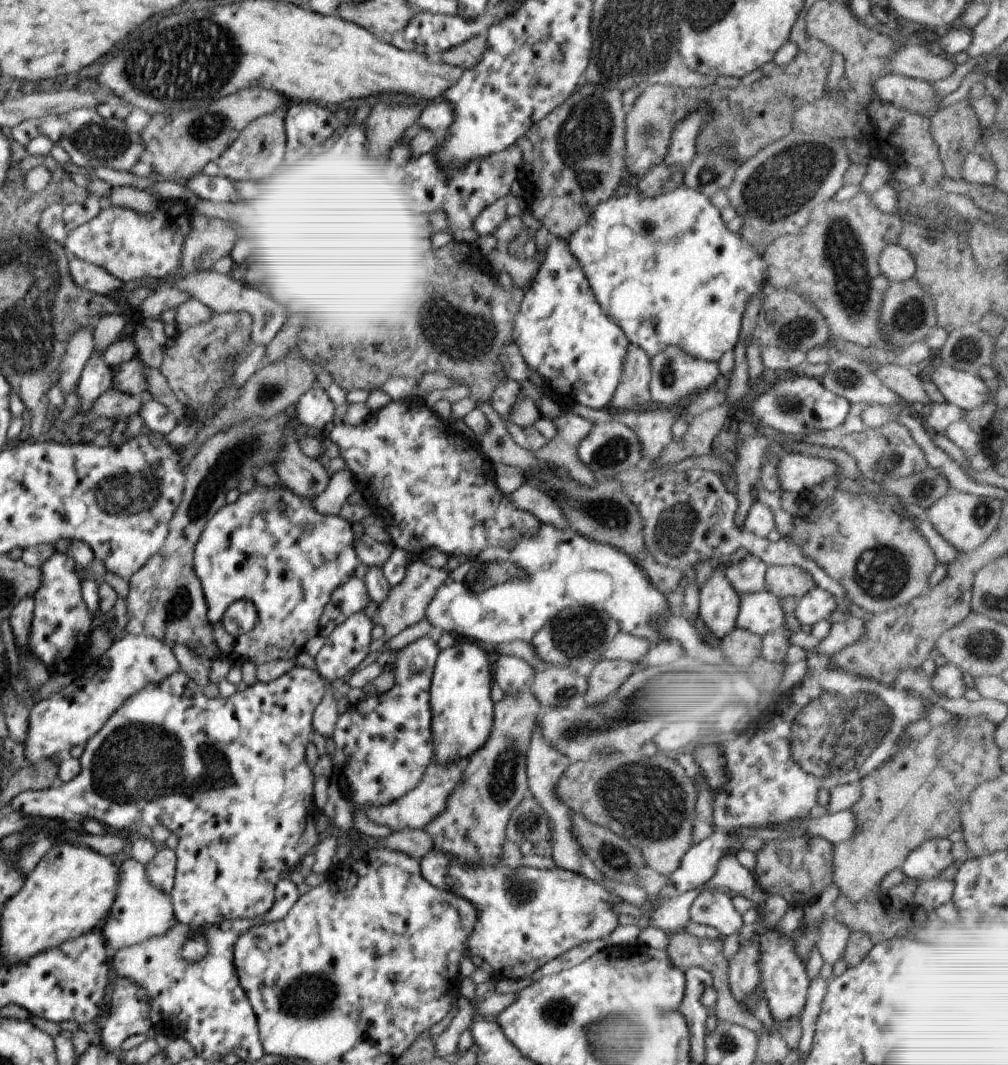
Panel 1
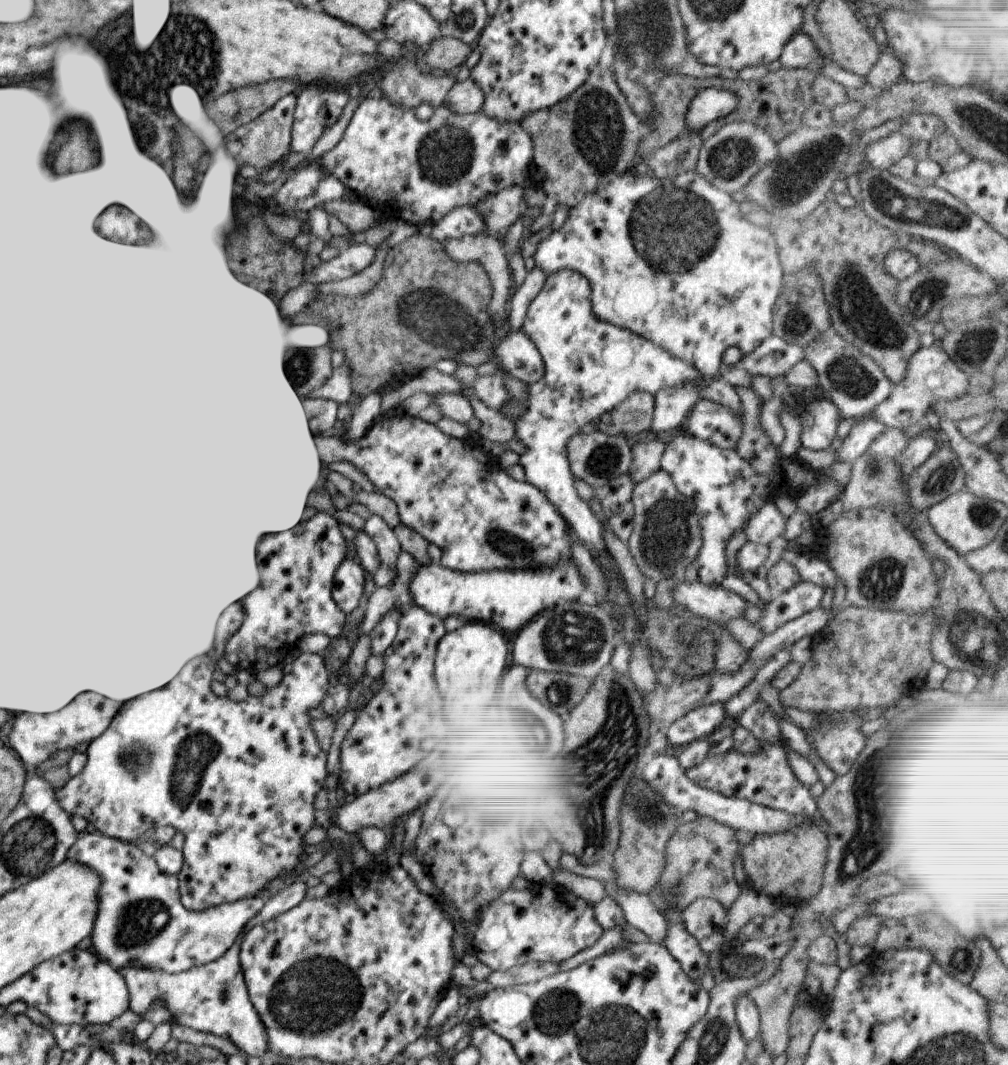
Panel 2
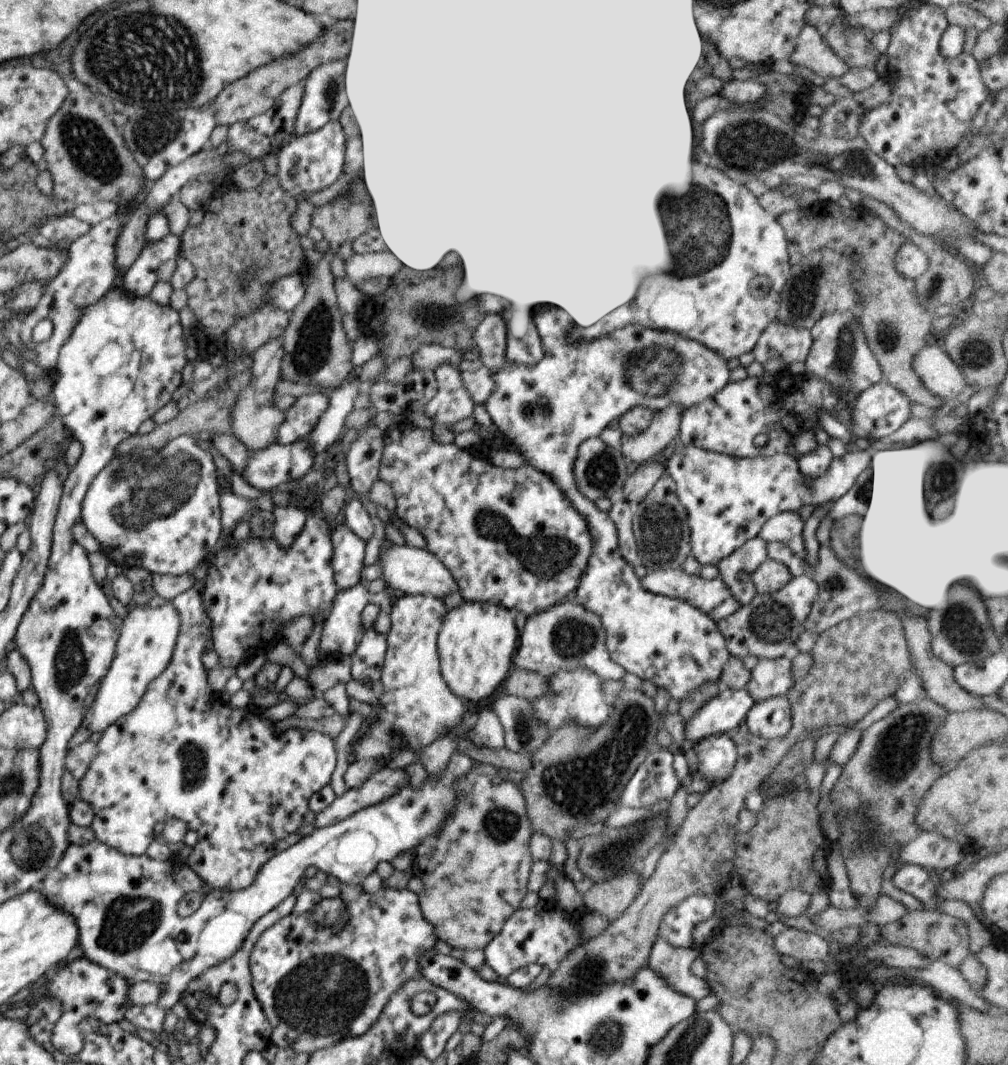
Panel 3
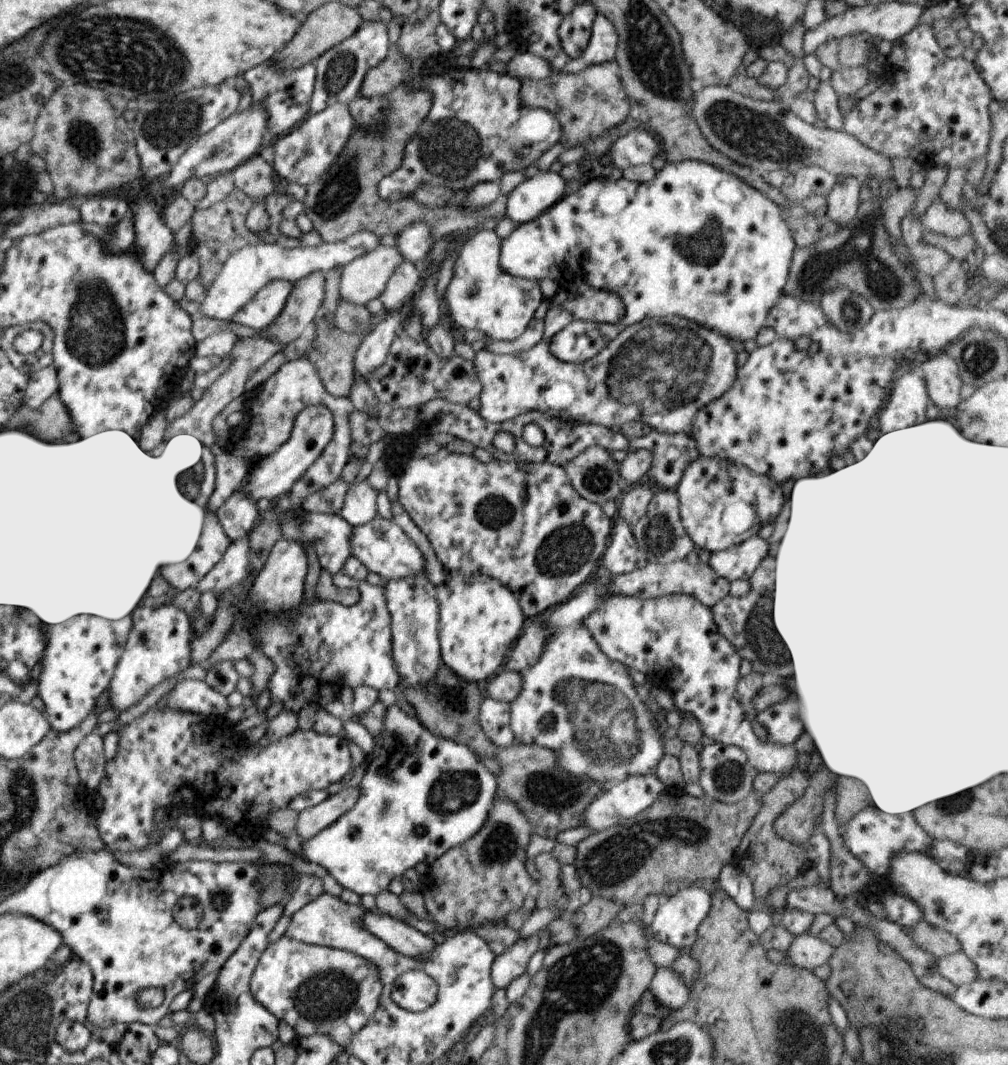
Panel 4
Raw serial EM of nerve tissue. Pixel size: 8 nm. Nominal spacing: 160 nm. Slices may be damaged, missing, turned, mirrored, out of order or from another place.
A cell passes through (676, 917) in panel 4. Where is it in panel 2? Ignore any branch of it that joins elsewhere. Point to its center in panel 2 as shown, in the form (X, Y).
(703, 917)

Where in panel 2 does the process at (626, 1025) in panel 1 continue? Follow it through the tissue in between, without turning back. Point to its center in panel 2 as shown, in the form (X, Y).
(609, 1030)

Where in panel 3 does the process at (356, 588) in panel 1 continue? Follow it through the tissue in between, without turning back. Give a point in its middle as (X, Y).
(348, 549)

